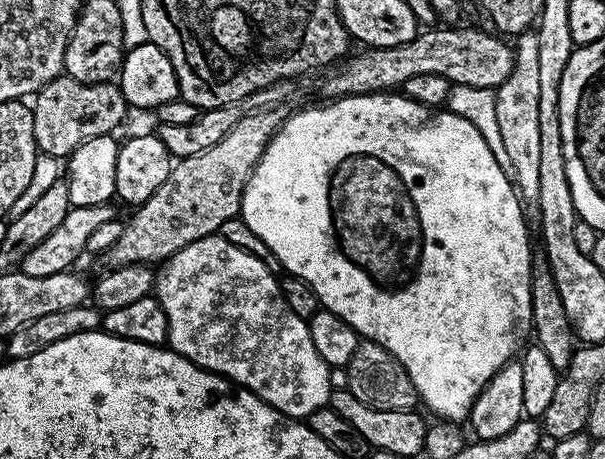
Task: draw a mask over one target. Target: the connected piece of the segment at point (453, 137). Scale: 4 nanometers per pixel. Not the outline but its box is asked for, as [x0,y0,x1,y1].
[239,92,533,423]

